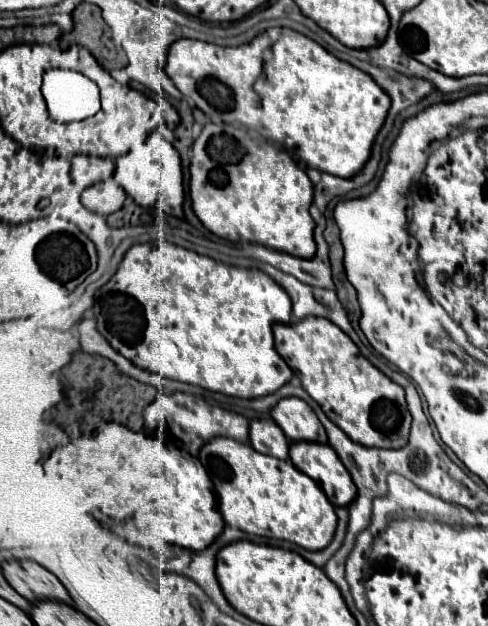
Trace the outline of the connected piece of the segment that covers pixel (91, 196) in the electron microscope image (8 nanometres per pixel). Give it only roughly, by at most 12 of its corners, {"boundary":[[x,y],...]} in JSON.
{"boundary":[[105,180],[83,190],[81,204],[95,214],[121,210],[127,194]]}

